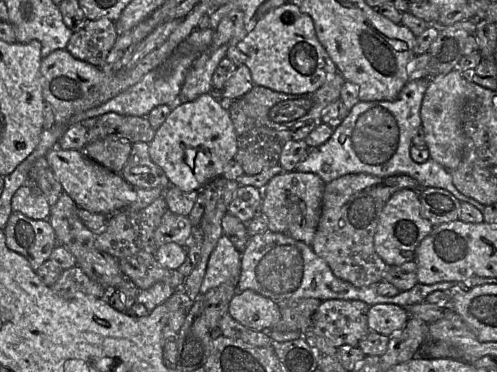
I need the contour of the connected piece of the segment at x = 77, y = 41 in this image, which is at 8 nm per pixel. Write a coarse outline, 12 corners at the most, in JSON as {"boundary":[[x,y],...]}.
{"boundary":[[89,20],[66,50],[102,68],[117,38],[115,22]]}

